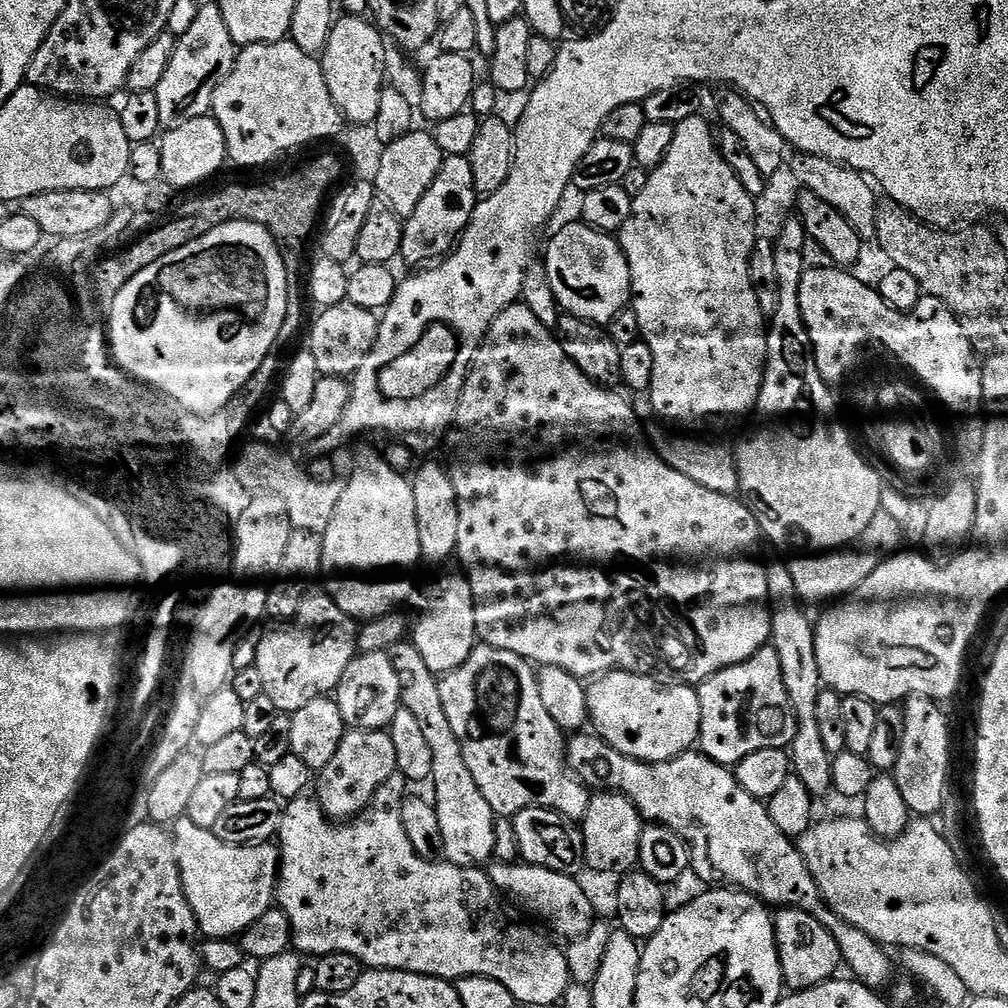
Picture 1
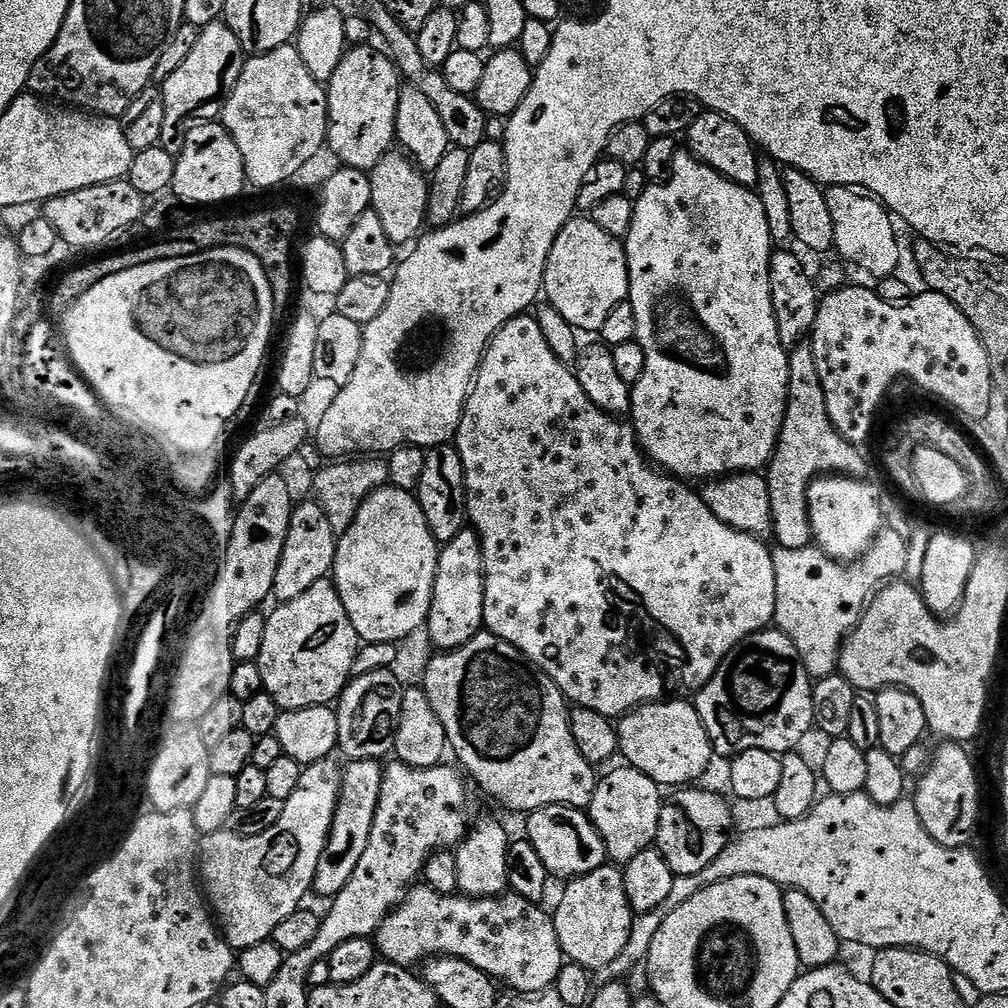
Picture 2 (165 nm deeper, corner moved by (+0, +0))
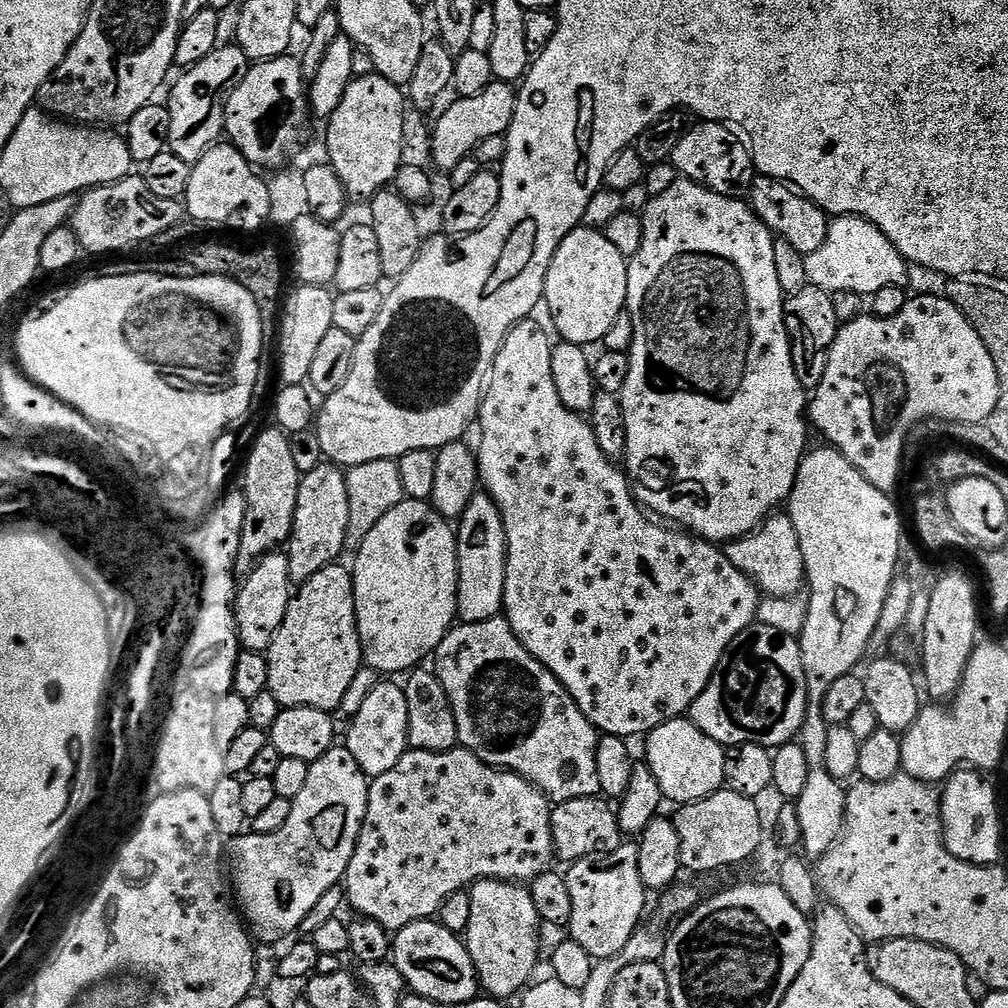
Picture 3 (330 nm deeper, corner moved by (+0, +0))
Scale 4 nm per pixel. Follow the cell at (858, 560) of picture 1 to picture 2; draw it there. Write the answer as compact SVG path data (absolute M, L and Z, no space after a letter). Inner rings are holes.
M881 527L880 533L871 548L864 553L859 562L841 563L838 560L831 560L825 552L815 546L790 550L789 548L777 547L772 554L774 562L774 586L776 587L776 619L775 627L790 642L794 642L794 650L802 658L802 666L806 666L808 675L813 681L821 680L827 676L837 675L840 662L840 649L851 632L856 629L868 607L874 593L881 586L903 577L908 570L908 542L888 527Z

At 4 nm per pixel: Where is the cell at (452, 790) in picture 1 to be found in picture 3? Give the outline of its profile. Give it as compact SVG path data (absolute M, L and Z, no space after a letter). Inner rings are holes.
M478 880L470 889L470 926L462 934L476 967L476 979L489 997L515 997L537 975L542 921L534 898L523 883L510 880Z

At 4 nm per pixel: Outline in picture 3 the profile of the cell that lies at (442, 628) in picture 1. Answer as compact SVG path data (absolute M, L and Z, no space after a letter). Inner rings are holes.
M480 490L460 516L456 528L458 598L456 615L463 623L486 622L504 611L506 586L506 530L498 506Z

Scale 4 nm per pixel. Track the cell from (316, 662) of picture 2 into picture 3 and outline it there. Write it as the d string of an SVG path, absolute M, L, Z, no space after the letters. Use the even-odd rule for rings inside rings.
M337 562L318 570L314 578L295 589L290 606L286 610L286 618L282 618L282 626L278 626L274 642L270 642L266 653L270 666L268 691L274 694L274 698L278 698L284 708L310 706L329 714L335 713L336 707L340 705L350 687L350 682L354 682L354 674L358 674L364 664L356 625L354 582L351 571L342 565L343 563Z

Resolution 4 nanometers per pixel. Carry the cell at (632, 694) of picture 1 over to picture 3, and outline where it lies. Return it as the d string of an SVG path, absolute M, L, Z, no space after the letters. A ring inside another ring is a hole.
M691 719L662 722L662 726L648 733L643 744L643 759L654 774L661 797L665 801L673 800L673 805L683 806L724 788L725 745L714 742L714 738L698 730L698 726Z

